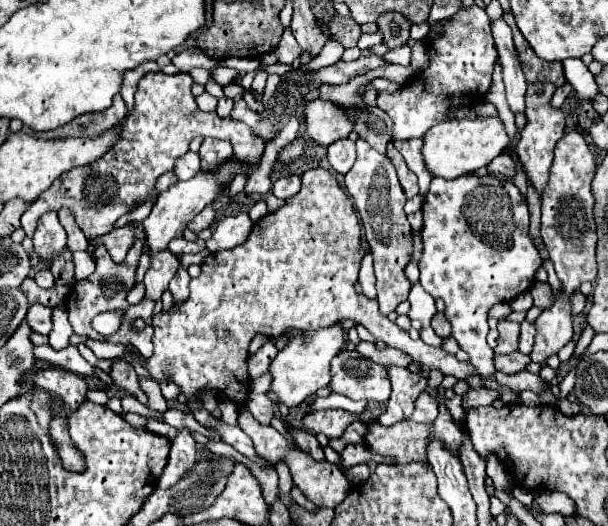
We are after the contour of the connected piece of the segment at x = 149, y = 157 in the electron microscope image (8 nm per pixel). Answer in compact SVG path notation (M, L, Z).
M188 73L144 75L138 83L136 103L122 121L122 133L118 135L118 141L94 163L62 173L52 183L52 187L46 189L38 197L38 201L34 201L26 209L22 219L26 235L34 235L40 215L48 211L58 211L62 207L68 207L74 213L78 227L88 239L110 233L114 221L120 215L128 213L136 201L144 203L148 199L156 179L162 173L174 169L176 159L180 159L190 149L190 141L196 135L230 141L234 147L234 155L238 155L236 159L248 167L256 167L260 163L258 159L264 153L266 141L254 135L252 129L240 121L234 121L230 117L220 119L216 113L200 111L192 95L192 85L194 79Z

